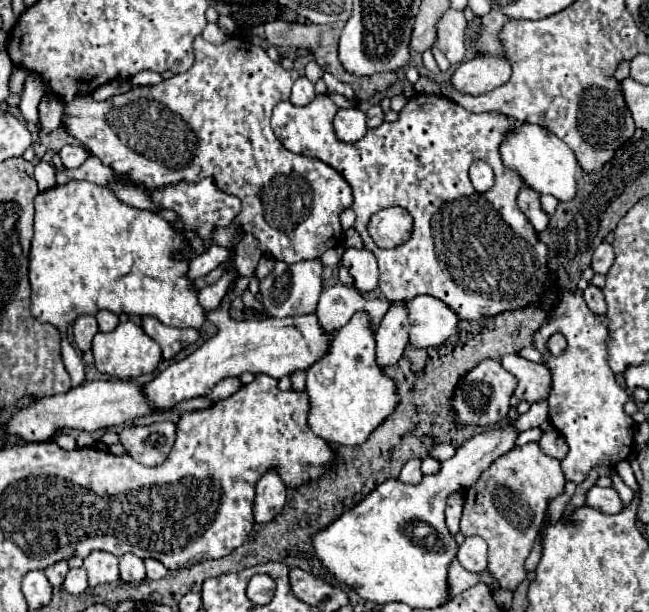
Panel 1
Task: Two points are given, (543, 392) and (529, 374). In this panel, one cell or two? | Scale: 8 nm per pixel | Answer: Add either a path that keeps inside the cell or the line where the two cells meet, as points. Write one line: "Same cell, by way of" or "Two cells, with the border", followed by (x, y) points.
Same cell, by way of (537, 382)

